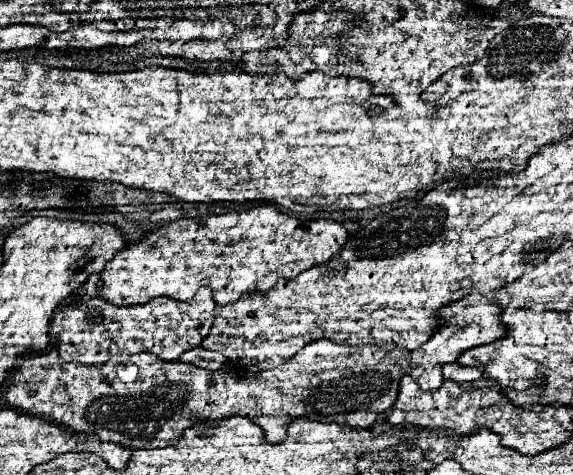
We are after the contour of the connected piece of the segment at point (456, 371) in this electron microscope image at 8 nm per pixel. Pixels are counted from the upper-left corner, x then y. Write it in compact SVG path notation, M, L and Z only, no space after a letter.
M459 364L443 366L443 378L451 378L455 382L473 382L473 380L479 380L481 376L483 376L481 370L471 370L467 366L459 366Z

